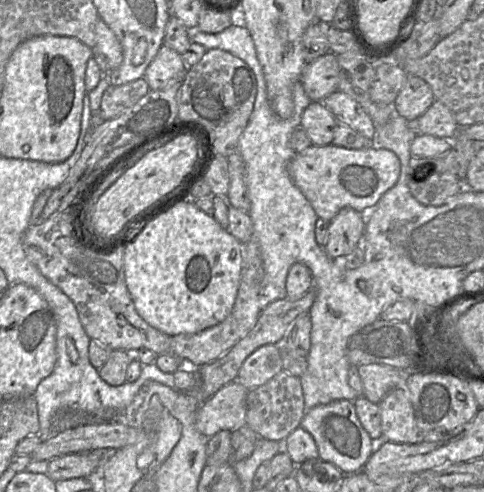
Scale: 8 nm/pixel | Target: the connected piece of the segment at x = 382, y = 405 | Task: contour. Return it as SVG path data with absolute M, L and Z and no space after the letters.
M404 386L388 392L379 403L383 440L398 444L422 442L410 394Z

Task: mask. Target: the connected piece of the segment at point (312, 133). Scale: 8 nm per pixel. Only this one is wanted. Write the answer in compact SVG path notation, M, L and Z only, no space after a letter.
M311 102L301 116L300 127L306 132L312 145L332 144L337 119L321 102Z

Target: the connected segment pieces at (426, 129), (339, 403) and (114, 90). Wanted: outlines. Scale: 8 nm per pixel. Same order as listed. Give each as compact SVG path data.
M437 100L415 122L409 123L414 124L417 134L431 135L450 141L460 129L451 112Z
M335 400L306 410L300 426L313 437L319 458L335 465L344 475L361 471L376 447L377 441L363 428L350 400Z
M144 78L121 86L110 85L102 96L99 118L107 121L119 117L133 107L149 90Z

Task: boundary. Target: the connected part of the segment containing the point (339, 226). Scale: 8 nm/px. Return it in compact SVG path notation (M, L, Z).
M343 208L329 222L325 252L331 259L345 258L361 245L366 216L352 208Z

